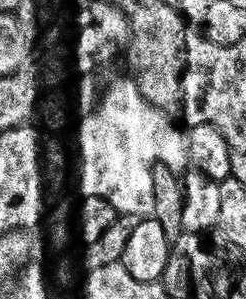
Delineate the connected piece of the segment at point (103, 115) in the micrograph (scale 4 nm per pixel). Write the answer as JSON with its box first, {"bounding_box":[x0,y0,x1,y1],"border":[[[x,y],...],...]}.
{"bounding_box":[78,77,189,216],"border":[[[134,77],[119,78],[102,91],[91,114],[78,119],[79,124],[79,194],[84,198],[101,196],[113,204],[119,214],[147,216],[153,208],[153,172],[155,165],[168,166],[183,172],[189,166],[188,135],[178,130],[176,123],[162,110],[141,96]]]}

